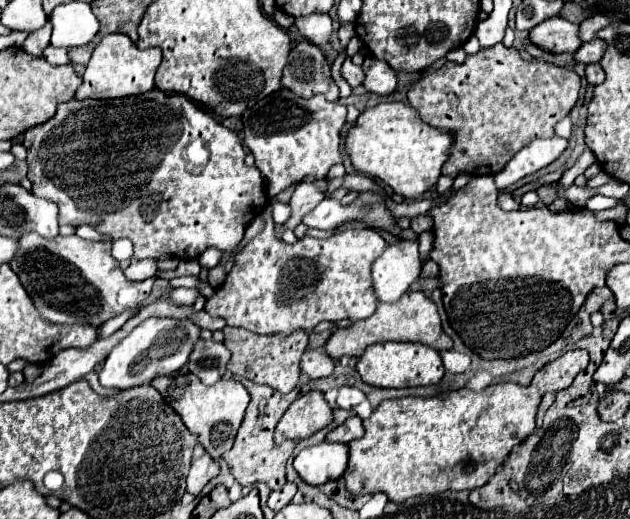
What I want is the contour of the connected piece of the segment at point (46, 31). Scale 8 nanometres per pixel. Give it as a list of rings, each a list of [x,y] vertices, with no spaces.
[[[43,26],[41,30],[35,30],[27,36],[27,40],[23,42],[23,50],[35,56],[41,56],[43,50],[49,46],[49,38],[51,38],[51,26]]]

